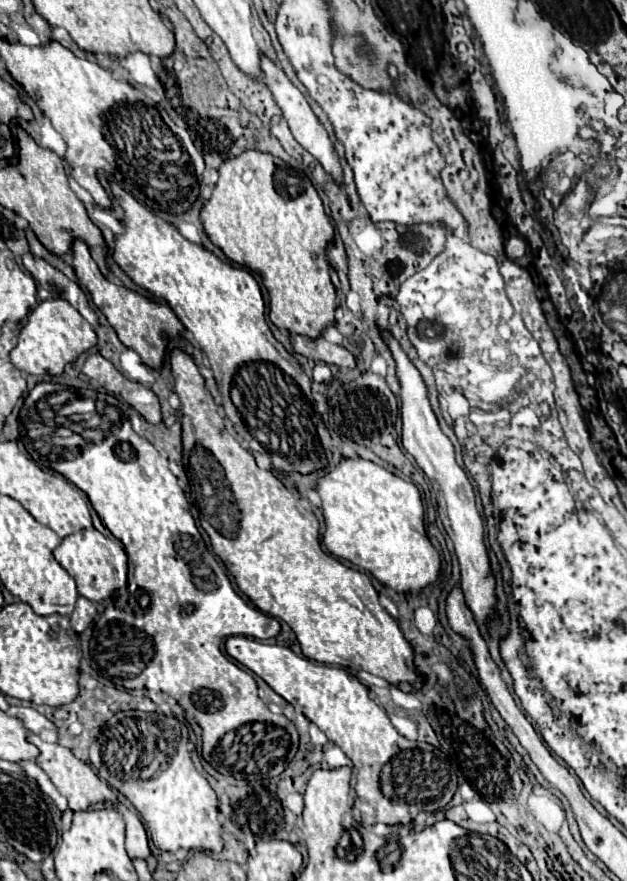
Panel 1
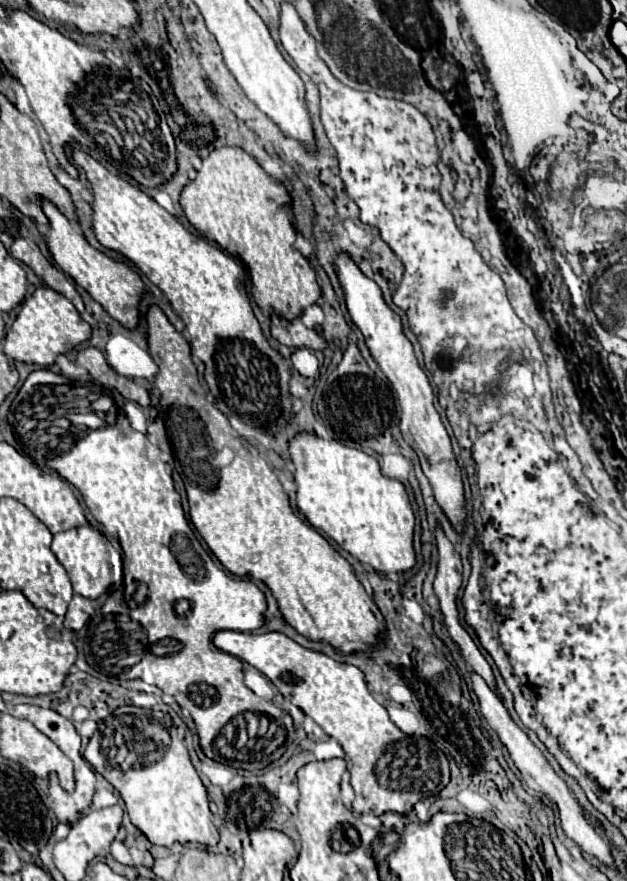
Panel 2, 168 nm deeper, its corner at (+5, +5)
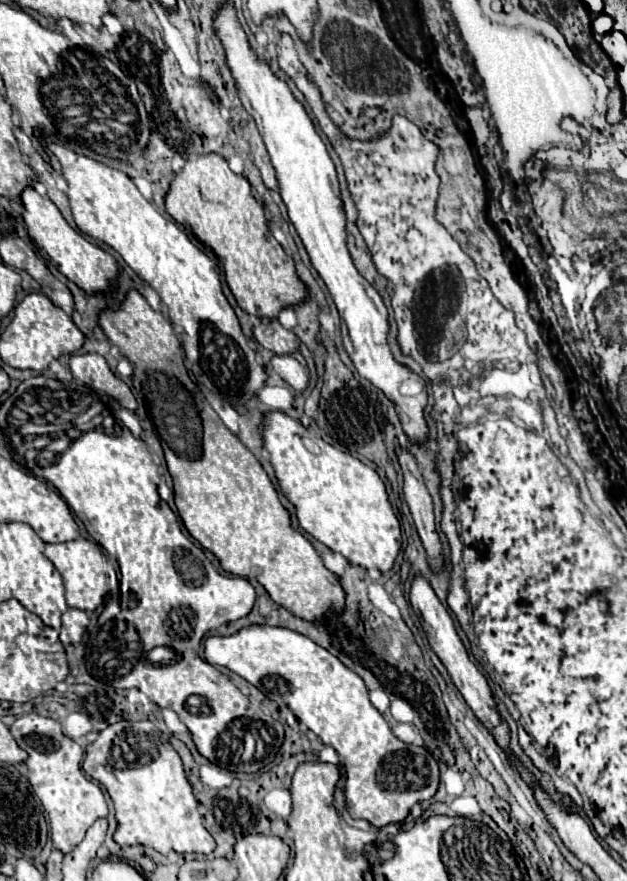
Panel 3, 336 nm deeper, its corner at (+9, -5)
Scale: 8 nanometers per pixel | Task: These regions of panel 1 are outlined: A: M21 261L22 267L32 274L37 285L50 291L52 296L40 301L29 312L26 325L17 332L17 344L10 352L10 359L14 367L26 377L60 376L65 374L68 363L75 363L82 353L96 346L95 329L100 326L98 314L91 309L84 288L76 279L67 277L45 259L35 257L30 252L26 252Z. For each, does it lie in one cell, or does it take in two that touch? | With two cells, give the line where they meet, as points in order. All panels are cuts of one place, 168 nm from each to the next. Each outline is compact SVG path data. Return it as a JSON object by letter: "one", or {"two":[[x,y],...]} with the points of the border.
{"A":{"two":[[51,298],[63,298],[94,330]]}}

